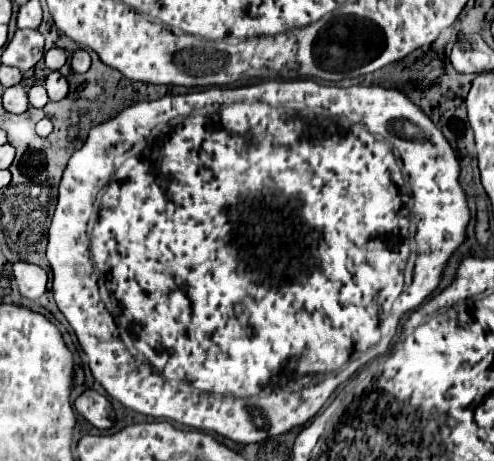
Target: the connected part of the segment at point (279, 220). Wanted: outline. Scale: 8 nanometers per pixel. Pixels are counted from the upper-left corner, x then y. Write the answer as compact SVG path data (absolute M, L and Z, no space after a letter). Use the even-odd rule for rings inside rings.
M268 80L268 82L252 84L252 86L211 87L186 94L186 96L166 96L156 102L140 102L140 104L134 104L122 110L116 118L94 126L84 146L72 154L64 170L60 192L58 192L58 204L56 204L52 224L48 230L48 250L46 250L50 268L54 274L54 288L52 288L54 300L58 304L58 310L64 314L64 318L74 328L78 342L88 356L88 366L92 370L92 376L106 388L106 392L114 400L118 400L126 408L132 408L140 414L174 420L188 428L214 432L234 442L242 442L242 444L260 442L264 438L284 434L290 428L308 422L326 404L330 394L344 380L349 380L356 370L389 350L392 336L396 332L396 326L402 314L418 308L422 300L440 284L440 274L448 258L452 256L452 252L462 244L464 230L470 220L470 212L466 208L466 196L458 184L458 172L460 172L458 158L454 150L450 148L450 144L446 142L444 134L434 126L434 122L416 104L412 104L402 92L392 90L392 88L390 90L380 88L380 86L338 88L338 86L322 86L322 84L316 84L314 80L282 80L282 82ZM136 140L140 140L144 148L138 154L128 156L116 168L114 166L116 156L124 156L124 152L128 152L128 148L132 148ZM402 170L408 176L412 176L410 192L406 184L408 180L404 180ZM96 192L102 194L102 208L98 212L98 224L94 226L90 235L90 256L92 256L90 260L86 228L90 220L90 210L96 200ZM408 226L409 230L412 226L416 234L414 236L416 264L414 264L411 281L407 281L404 274L408 252L410 252L408 242L406 242ZM94 265L108 276L108 288L116 296L118 306L120 306L120 324L124 330L130 332L136 350L146 360L140 354L132 354L124 346L118 334L118 326L112 320L114 316L104 308L104 304L100 304L102 298L98 290L98 280L96 276L92 276ZM156 316L172 316L172 320L156 320ZM170 384L176 384L176 388L192 390L200 394L186 394L186 392L176 390Z

